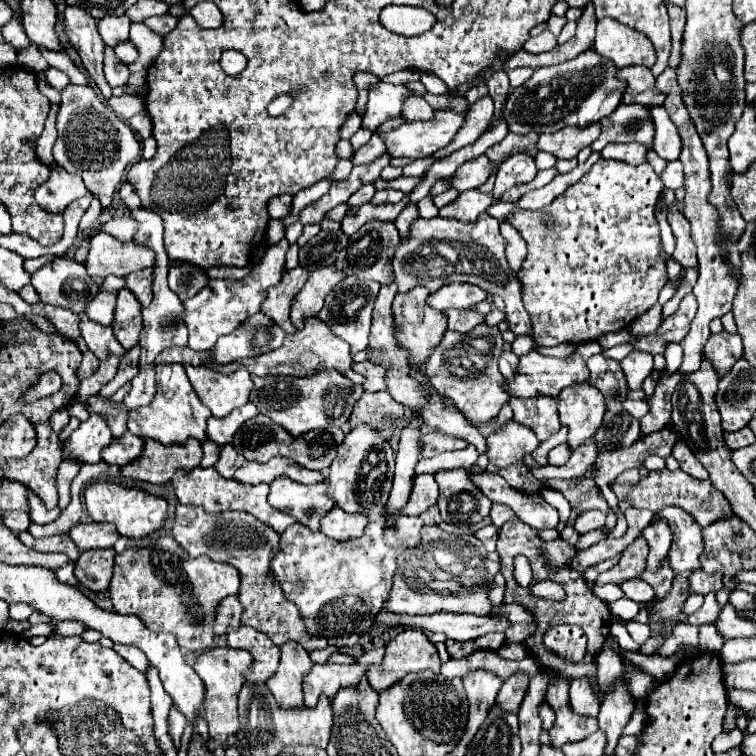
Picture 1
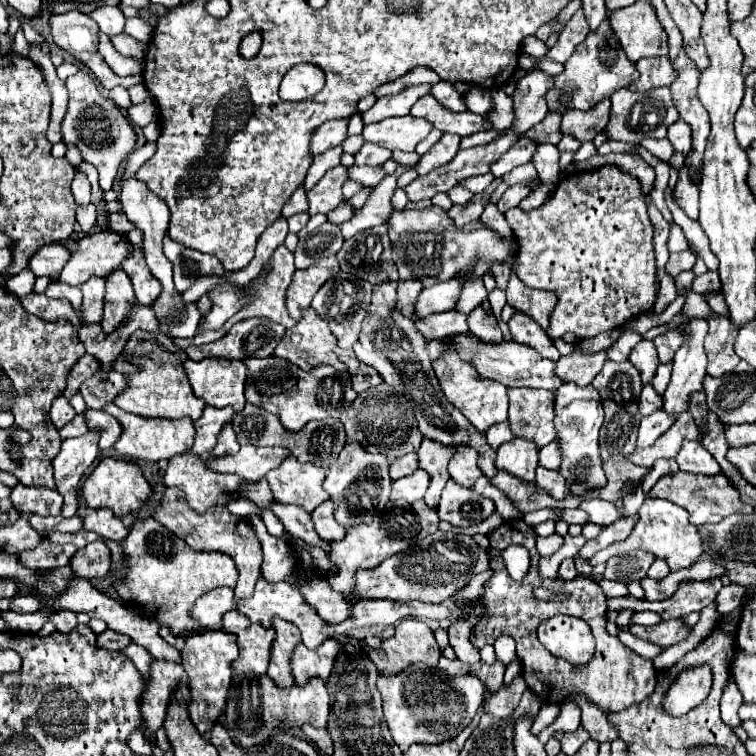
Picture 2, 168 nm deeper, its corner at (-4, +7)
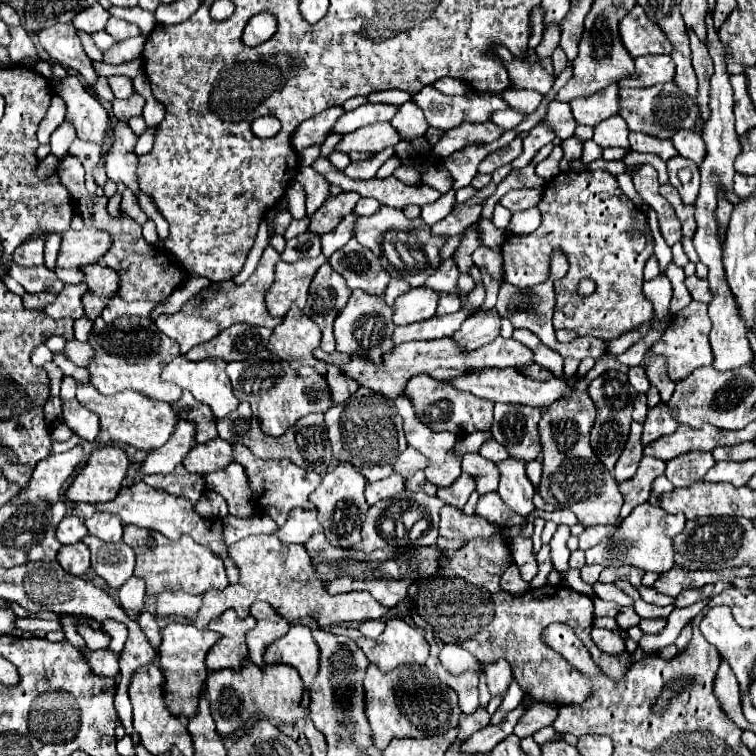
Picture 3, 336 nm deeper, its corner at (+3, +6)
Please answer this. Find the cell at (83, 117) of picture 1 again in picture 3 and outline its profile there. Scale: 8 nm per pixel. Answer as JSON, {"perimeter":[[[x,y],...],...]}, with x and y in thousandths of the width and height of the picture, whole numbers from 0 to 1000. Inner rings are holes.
{"perimeter":[[[89,99],[73,110],[73,123],[89,139],[86,160],[99,168],[102,184],[136,192],[147,173],[147,155],[131,131],[110,112],[110,107],[102,99]]]}

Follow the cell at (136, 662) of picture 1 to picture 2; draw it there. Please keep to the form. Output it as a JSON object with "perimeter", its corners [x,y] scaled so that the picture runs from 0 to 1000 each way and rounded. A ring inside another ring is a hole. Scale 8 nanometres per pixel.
{"perimeter":[[[143,831],[143,833],[138,833],[135,839],[127,841],[127,849],[132,852],[132,857],[140,857],[140,860],[161,860],[161,857],[167,857],[175,847],[169,847],[169,841],[164,841],[164,839],[153,839],[153,836],[148,836],[148,833]]]}

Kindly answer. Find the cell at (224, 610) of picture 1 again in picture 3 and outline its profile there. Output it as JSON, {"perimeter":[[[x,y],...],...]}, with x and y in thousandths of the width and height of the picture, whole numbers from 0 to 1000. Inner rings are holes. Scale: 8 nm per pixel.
{"perimeter":[[[218,782],[208,790],[208,813],[237,813],[247,821],[258,821],[269,787],[250,787],[239,782]]]}

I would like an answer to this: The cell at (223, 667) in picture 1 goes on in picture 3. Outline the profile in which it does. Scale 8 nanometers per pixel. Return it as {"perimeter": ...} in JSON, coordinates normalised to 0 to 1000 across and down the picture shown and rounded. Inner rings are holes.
{"perimeter":[[[224,824],[216,829],[216,848],[210,858],[210,880],[218,890],[218,933],[231,948],[253,951],[261,946],[263,922],[271,909],[276,885],[271,882],[271,869],[279,856],[292,845],[290,837],[276,832],[261,832],[253,824]]]}

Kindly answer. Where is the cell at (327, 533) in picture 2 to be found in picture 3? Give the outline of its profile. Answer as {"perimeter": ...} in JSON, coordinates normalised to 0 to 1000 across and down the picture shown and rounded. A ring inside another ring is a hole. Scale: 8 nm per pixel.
{"perimeter":[[[393,671],[388,679],[382,679],[382,689],[364,708],[380,718],[406,718],[419,702],[425,702],[419,676]]]}

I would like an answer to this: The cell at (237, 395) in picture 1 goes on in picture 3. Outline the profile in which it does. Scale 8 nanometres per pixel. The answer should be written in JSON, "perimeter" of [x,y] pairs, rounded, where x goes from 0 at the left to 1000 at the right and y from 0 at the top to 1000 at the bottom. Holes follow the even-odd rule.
{"perimeter":[[[242,470],[231,472],[218,488],[216,488],[216,504],[226,504],[231,509],[237,509],[239,515],[247,515],[255,520],[255,525],[266,533],[274,533],[282,546],[292,554],[303,546],[308,546],[316,536],[316,528],[308,522],[308,515],[306,515],[306,504],[298,493],[298,485],[300,480],[290,472],[282,472],[282,475],[269,475],[269,478],[247,478]]]}

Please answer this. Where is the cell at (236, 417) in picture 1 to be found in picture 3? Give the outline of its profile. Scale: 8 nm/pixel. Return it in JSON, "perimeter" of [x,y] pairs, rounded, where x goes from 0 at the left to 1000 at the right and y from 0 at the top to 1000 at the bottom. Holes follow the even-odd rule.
{"perimeter":[[[239,554],[234,560],[234,567],[229,578],[210,594],[194,602],[194,607],[187,615],[187,626],[226,626],[258,591],[258,560]]]}

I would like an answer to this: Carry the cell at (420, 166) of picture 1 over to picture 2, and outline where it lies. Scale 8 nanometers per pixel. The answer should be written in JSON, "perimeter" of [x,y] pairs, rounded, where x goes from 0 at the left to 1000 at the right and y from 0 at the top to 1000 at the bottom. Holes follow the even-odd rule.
{"perimeter":[[[529,220],[529,222],[524,225],[524,230],[511,233],[511,235],[497,246],[497,251],[495,251],[492,259],[487,262],[487,267],[484,267],[479,275],[474,275],[460,294],[452,296],[450,304],[452,304],[452,312],[455,312],[458,317],[466,315],[468,310],[479,307],[479,304],[495,302],[495,299],[508,296],[508,294],[513,291],[513,286],[519,283],[517,262],[519,257],[521,257],[521,251],[524,251],[524,235],[526,235],[534,225],[537,225],[537,222]]]}

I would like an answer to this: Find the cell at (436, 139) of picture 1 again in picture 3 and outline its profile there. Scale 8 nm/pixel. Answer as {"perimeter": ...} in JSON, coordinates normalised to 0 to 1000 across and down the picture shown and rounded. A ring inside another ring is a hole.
{"perimeter":[[[496,163],[456,179],[454,187],[446,192],[446,197],[454,202],[462,202],[462,200],[499,202],[509,194],[522,194],[528,187],[533,187],[533,181],[517,163]]]}

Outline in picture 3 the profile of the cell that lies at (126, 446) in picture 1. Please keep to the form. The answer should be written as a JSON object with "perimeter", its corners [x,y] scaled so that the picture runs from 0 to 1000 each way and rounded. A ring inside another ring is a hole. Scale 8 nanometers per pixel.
{"perimeter":[[[94,528],[94,530],[83,530],[83,554],[89,557],[86,562],[99,573],[104,575],[107,581],[112,583],[126,583],[128,575],[131,575],[131,554],[126,546],[120,546],[118,541],[112,541],[110,536],[102,533],[102,528]]]}

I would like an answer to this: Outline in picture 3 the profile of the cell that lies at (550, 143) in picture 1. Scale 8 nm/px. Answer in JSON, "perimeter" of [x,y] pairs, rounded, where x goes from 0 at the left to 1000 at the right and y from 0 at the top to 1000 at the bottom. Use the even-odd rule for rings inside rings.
{"perimeter":[[[806,112],[806,118],[798,118],[784,128],[758,131],[755,147],[763,165],[792,165],[798,157],[816,149],[816,112]]]}

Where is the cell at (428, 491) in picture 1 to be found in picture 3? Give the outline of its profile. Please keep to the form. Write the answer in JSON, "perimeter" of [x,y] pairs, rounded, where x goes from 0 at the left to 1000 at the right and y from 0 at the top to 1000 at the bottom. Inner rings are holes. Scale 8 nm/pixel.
{"perimeter":[[[520,626],[520,628],[515,628],[512,634],[488,639],[485,647],[483,647],[483,657],[485,657],[488,668],[496,668],[499,663],[504,663],[504,660],[517,660],[517,657],[522,657],[525,652],[533,652],[533,649],[536,649],[536,631]]]}

